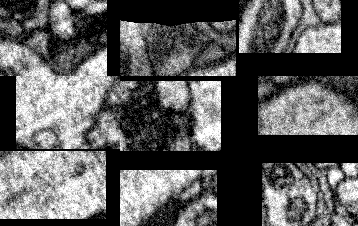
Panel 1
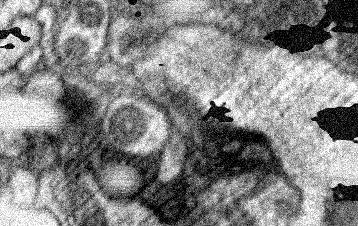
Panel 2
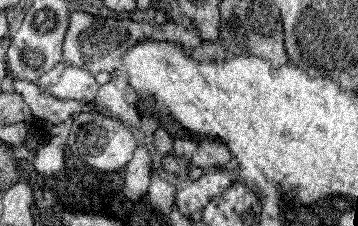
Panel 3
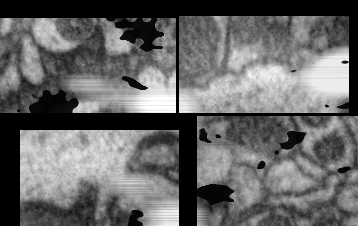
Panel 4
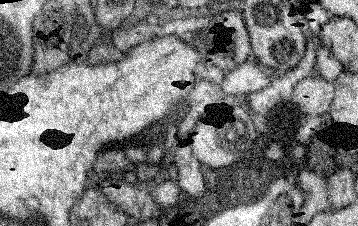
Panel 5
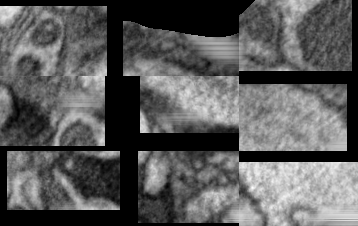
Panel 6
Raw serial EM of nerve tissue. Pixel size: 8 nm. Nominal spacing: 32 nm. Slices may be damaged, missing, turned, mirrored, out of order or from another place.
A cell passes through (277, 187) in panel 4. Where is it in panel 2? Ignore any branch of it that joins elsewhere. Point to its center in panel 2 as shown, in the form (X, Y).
(110, 73)

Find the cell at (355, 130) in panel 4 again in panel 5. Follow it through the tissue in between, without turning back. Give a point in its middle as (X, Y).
(329, 67)

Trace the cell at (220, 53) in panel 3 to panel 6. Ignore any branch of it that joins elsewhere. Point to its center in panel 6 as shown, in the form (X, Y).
(222, 70)

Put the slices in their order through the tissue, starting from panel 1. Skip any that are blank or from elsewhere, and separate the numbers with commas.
1, 6, 2, 5, 3, 4

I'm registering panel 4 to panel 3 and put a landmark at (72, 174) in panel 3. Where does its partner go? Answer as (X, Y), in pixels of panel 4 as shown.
(95, 56)

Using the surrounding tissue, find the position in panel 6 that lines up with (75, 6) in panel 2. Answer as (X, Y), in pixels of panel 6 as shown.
(28, 25)

